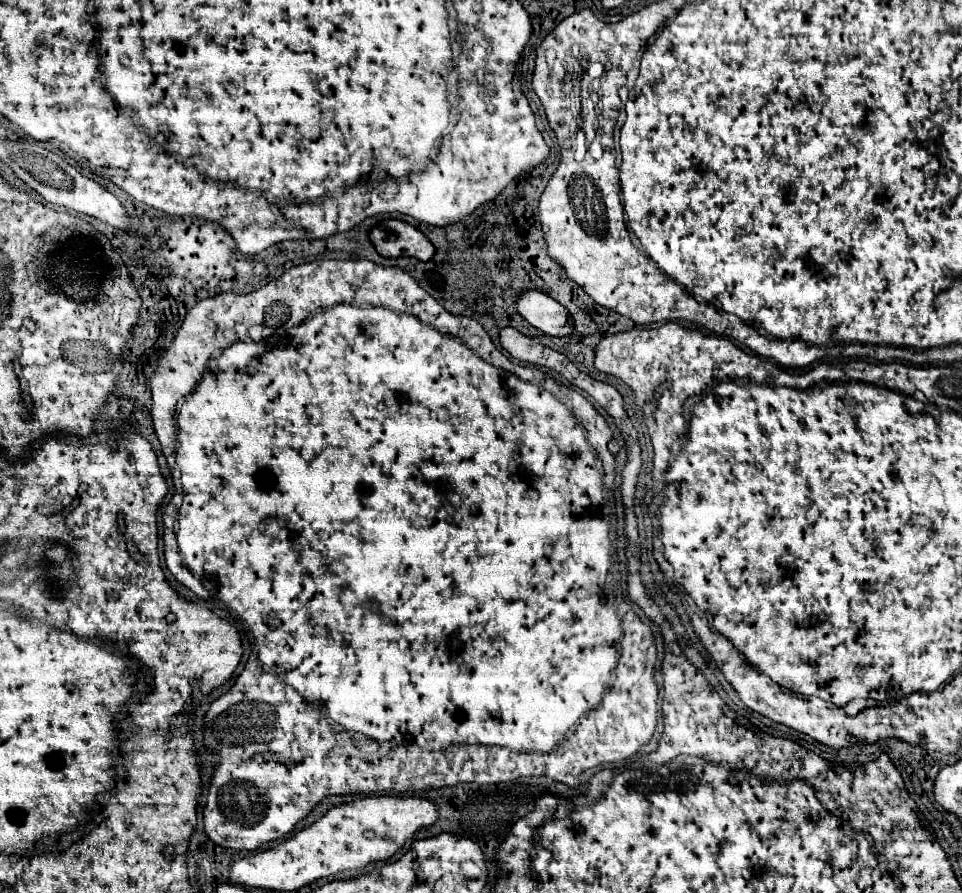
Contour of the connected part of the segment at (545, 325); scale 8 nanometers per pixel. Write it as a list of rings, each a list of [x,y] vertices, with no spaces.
[[[529,290],[523,292],[517,302],[517,312],[535,328],[539,328],[547,336],[571,336],[573,334],[573,318],[565,306],[561,306],[551,296]]]

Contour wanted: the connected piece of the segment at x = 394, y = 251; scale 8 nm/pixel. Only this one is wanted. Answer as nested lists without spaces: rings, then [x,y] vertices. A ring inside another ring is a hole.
[[[401,220],[379,222],[371,230],[371,242],[377,252],[387,258],[413,256],[417,260],[427,262],[435,254],[435,246],[427,240],[427,236],[415,226]]]

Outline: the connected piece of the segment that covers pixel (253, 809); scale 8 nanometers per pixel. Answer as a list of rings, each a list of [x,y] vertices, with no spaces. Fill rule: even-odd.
[[[315,260],[315,262],[309,262],[309,264],[301,264],[301,266],[293,266],[293,268],[291,268],[291,270],[287,270],[287,272],[285,272],[285,274],[283,274],[283,276],[281,276],[281,278],[277,278],[277,280],[273,280],[273,282],[269,282],[269,284],[267,284],[267,286],[263,286],[263,288],[259,288],[259,290],[255,290],[255,292],[251,292],[251,294],[233,294],[233,292],[225,292],[225,294],[217,294],[217,296],[213,296],[213,298],[207,298],[207,300],[201,300],[201,302],[197,302],[197,304],[195,304],[195,306],[193,306],[193,308],[191,308],[191,310],[189,310],[189,312],[187,312],[187,318],[185,318],[185,322],[183,322],[183,326],[181,326],[181,328],[179,328],[179,332],[177,332],[177,334],[175,334],[175,340],[173,340],[173,344],[171,344],[171,348],[169,348],[169,350],[167,350],[167,352],[165,352],[165,356],[163,356],[163,358],[161,358],[161,360],[159,360],[159,366],[157,366],[157,370],[155,370],[155,374],[153,374],[153,378],[151,378],[151,392],[153,392],[153,410],[151,410],[151,416],[153,416],[153,426],[155,426],[155,432],[157,432],[157,436],[159,436],[159,442],[161,442],[161,448],[163,448],[163,454],[165,454],[165,458],[169,458],[169,456],[171,456],[171,454],[173,454],[173,452],[175,452],[175,458],[177,458],[177,466],[179,466],[179,470],[181,470],[181,480],[179,480],[179,478],[177,478],[177,476],[173,476],[173,480],[175,480],[175,490],[177,490],[177,492],[175,492],[175,494],[173,494],[173,500],[171,500],[171,502],[169,502],[169,504],[167,504],[167,508],[165,508],[165,516],[163,516],[163,522],[165,522],[165,532],[163,532],[163,542],[165,542],[165,564],[167,564],[167,568],[169,568],[169,572],[171,572],[171,574],[173,574],[173,576],[175,576],[175,580],[177,580],[177,582],[179,582],[179,584],[181,584],[181,586],[185,586],[185,588],[187,588],[187,590],[191,590],[191,592],[193,592],[193,594],[195,594],[195,596],[199,596],[199,598],[203,598],[203,596],[209,596],[209,594],[207,594],[207,590],[205,590],[205,588],[203,588],[203,584],[201,584],[201,582],[199,582],[199,580],[197,580],[197,578],[201,578],[201,580],[205,580],[205,582],[211,582],[211,584],[215,584],[215,594],[217,594],[217,598],[219,598],[219,600],[221,600],[221,602],[223,602],[223,604],[227,604],[227,606],[229,606],[229,608],[231,608],[231,610],[233,610],[233,612],[237,612],[237,614],[239,614],[239,616],[241,616],[241,618],[243,618],[243,620],[245,620],[245,622],[247,622],[247,626],[249,626],[249,630],[251,630],[251,632],[253,632],[253,636],[255,636],[255,642],[257,642],[257,646],[259,646],[259,658],[257,658],[257,654],[251,654],[251,656],[249,656],[249,660],[247,660],[247,664],[245,664],[245,668],[243,668],[243,672],[241,672],[241,674],[239,674],[239,676],[237,676],[237,680],[235,680],[235,686],[233,686],[233,688],[231,688],[231,690],[227,690],[227,692],[225,692],[225,694],[221,694],[221,696],[219,696],[219,698],[217,698],[217,700],[215,700],[215,702],[211,702],[211,704],[209,704],[209,710],[207,710],[207,714],[205,714],[205,716],[203,716],[203,738],[205,738],[205,740],[207,740],[207,738],[219,738],[219,746],[217,746],[217,748],[215,748],[215,750],[213,750],[213,752],[211,752],[211,754],[213,754],[213,756],[215,756],[215,758],[217,758],[217,760],[219,760],[219,762],[217,762],[217,766],[215,766],[215,770],[213,770],[213,772],[211,772],[211,778],[209,778],[209,794],[207,794],[207,804],[205,804],[205,806],[203,806],[203,826],[205,826],[205,834],[207,834],[207,836],[209,836],[209,840],[213,840],[213,842],[215,842],[215,844],[219,844],[219,846],[223,846],[223,848],[235,848],[235,850],[257,850],[257,848],[259,848],[259,846],[261,846],[261,844],[265,844],[265,842],[271,842],[271,840],[275,840],[275,838],[279,838],[279,836],[283,836],[283,834],[287,834],[287,832],[291,832],[291,830],[293,830],[293,826],[295,826],[295,824],[297,824],[297,822],[299,822],[299,820],[301,820],[301,818],[305,818],[305,816],[307,816],[307,814],[309,814],[309,812],[311,812],[311,808],[313,808],[313,806],[315,806],[315,804],[317,804],[317,802],[319,802],[319,800],[323,800],[323,798],[325,798],[325,796],[333,796],[333,794],[405,794],[405,792],[419,792],[419,790],[427,790],[427,788],[441,788],[441,786],[453,786],[453,784],[457,784],[457,782],[477,782],[477,784],[497,784],[497,782],[509,782],[509,780],[515,780],[515,778],[521,778],[521,776],[549,776],[549,778],[553,778],[553,780],[557,780],[557,782],[563,782],[563,784],[567,784],[567,786],[573,786],[573,788],[575,788],[575,786],[579,786],[579,776],[581,776],[581,774],[583,774],[583,772],[585,772],[585,770],[591,770],[591,768],[595,768],[595,766],[599,766],[599,764],[607,764],[607,762],[619,762],[619,760],[625,760],[625,758],[629,758],[629,756],[635,756],[635,754],[637,754],[637,752],[639,752],[639,750],[641,750],[641,748],[643,748],[643,746],[647,746],[647,744],[649,744],[649,740],[651,740],[651,738],[653,738],[653,732],[655,732],[655,724],[657,724],[657,696],[659,696],[659,688],[657,688],[657,682],[655,682],[655,660],[657,660],[657,646],[655,646],[655,636],[653,636],[653,630],[651,630],[651,628],[649,628],[649,624],[645,624],[645,622],[641,622],[641,618],[639,618],[639,616],[637,616],[637,614],[635,614],[635,612],[633,612],[633,610],[631,610],[631,606],[629,606],[629,604],[625,604],[625,606],[619,606],[619,616],[621,616],[621,618],[619,618],[619,616],[617,616],[617,602],[615,602],[615,592],[613,592],[613,556],[615,556],[615,552],[613,552],[613,546],[611,546],[611,540],[609,540],[609,532],[611,532],[611,506],[609,506],[609,504],[607,504],[607,500],[605,500],[605,484],[603,484],[603,464],[605,464],[605,478],[607,478],[607,480],[615,480],[615,466],[617,466],[617,462],[615,462],[615,456],[611,456],[611,452],[609,452],[609,450],[607,450],[607,442],[609,442],[609,440],[611,440],[611,438],[613,438],[613,430],[611,430],[611,426],[609,426],[609,424],[607,424],[607,420],[605,420],[605,418],[603,418],[603,416],[601,416],[601,414],[599,414],[599,412],[597,412],[597,410],[595,410],[595,406],[593,406],[593,404],[591,404],[591,402],[589,402],[589,400],[585,400],[585,398],[583,398],[583,396],[582,396],[582,395],[580,395],[580,394],[579,394],[579,393],[578,393],[578,392],[576,392],[576,391],[575,391],[575,390],[573,390],[573,389],[572,389],[572,388],[570,388],[570,387],[567,387],[567,386],[564,386],[564,385],[561,385],[561,384],[562,384],[562,383],[560,383],[560,382],[558,382],[558,381],[556,381],[556,380],[555,380],[555,379],[553,379],[553,378],[552,378],[552,377],[550,377],[550,376],[548,376],[548,375],[546,375],[546,374],[544,374],[544,373],[543,373],[543,372],[541,372],[541,370],[539,370],[539,368],[531,368],[531,366],[517,366],[517,364],[513,364],[513,362],[511,362],[511,360],[509,360],[509,358],[507,358],[507,356],[503,356],[503,354],[501,354],[501,352],[499,352],[499,350],[497,350],[497,348],[495,348],[495,344],[493,344],[493,342],[491,342],[491,338],[489,338],[489,334],[487,334],[487,332],[485,332],[485,328],[483,328],[483,326],[481,326],[481,324],[479,324],[479,322],[477,322],[477,320],[473,320],[473,318],[467,318],[467,316],[457,316],[457,314],[449,314],[449,312],[447,312],[447,310],[445,310],[445,308],[443,308],[443,306],[441,306],[441,304],[439,304],[439,302],[437,302],[437,300],[435,300],[435,298],[431,298],[431,296],[429,296],[429,294],[427,294],[427,292],[425,292],[425,290],[423,290],[423,288],[421,288],[421,286],[419,286],[419,284],[417,284],[417,282],[415,282],[415,280],[413,280],[413,278],[411,278],[411,276],[409,276],[409,274],[405,274],[405,272],[403,272],[403,270],[399,270],[399,268],[385,268],[385,266],[377,266],[377,264],[373,264],[373,262],[369,262],[369,260]],[[315,310],[317,310],[317,312],[319,312],[319,310],[323,310],[323,312],[319,312],[319,314],[317,314],[317,316],[313,316],[313,318],[311,318],[311,312],[315,312]],[[289,328],[291,328],[291,332],[287,332],[287,334],[285,334],[285,336],[273,336],[273,334],[281,334],[281,332],[283,332],[283,330],[289,330]],[[223,348],[227,348],[227,352],[223,352],[223,356],[219,356],[219,360],[211,360],[211,358],[213,358],[213,356],[217,356],[217,352],[221,352],[221,350],[223,350]],[[189,394],[191,394],[191,400],[187,400],[187,404],[183,404],[183,408],[181,408],[181,410],[179,410],[179,418],[177,418],[177,424],[179,424],[179,436],[177,436],[177,426],[176,426],[176,417],[175,417],[175,416],[176,416],[176,415],[177,415],[177,410],[178,410],[178,408],[179,408],[179,404],[181,404],[181,402],[183,402],[183,400],[185,400],[185,398],[187,398],[187,396],[189,396]],[[179,504],[181,504],[181,508],[179,508],[179,534],[177,534],[177,530],[175,530],[175,526],[177,526],[177,518],[175,518],[175,516],[177,516],[177,510],[175,510],[175,506],[179,506]],[[177,542],[179,542],[179,550],[181,550],[181,554],[183,554],[183,560],[185,560],[185,564],[187,564],[187,568],[189,568],[189,570],[191,570],[191,572],[193,572],[193,574],[195,574],[195,576],[197,576],[197,578],[195,578],[195,576],[191,576],[191,572],[189,572],[189,570],[187,570],[187,568],[185,568],[185,564],[183,564],[183,560],[181,560],[181,556],[179,556],[179,550],[177,550]],[[259,660],[261,660],[261,662],[263,662],[263,664],[265,664],[265,666],[269,666],[269,668],[271,668],[271,672],[275,672],[275,674],[277,674],[277,676],[281,676],[281,678],[283,678],[283,680],[285,680],[285,682],[287,682],[287,684],[283,684],[283,680],[281,680],[281,678],[277,678],[277,676],[275,676],[275,674],[271,674],[271,672],[267,672],[267,670],[265,670],[265,666],[263,666],[263,664],[261,664],[261,662],[259,662]],[[369,741],[376,741],[376,742],[378,742],[378,743],[379,743],[379,745],[380,745],[380,748],[379,748],[379,749],[378,749],[378,750],[377,750],[377,751],[376,751],[376,752],[369,752],[369,751],[367,751],[367,750],[366,750],[366,749],[365,749],[365,748],[363,748],[363,746],[364,746],[364,743],[367,743],[367,742],[369,742]]]

